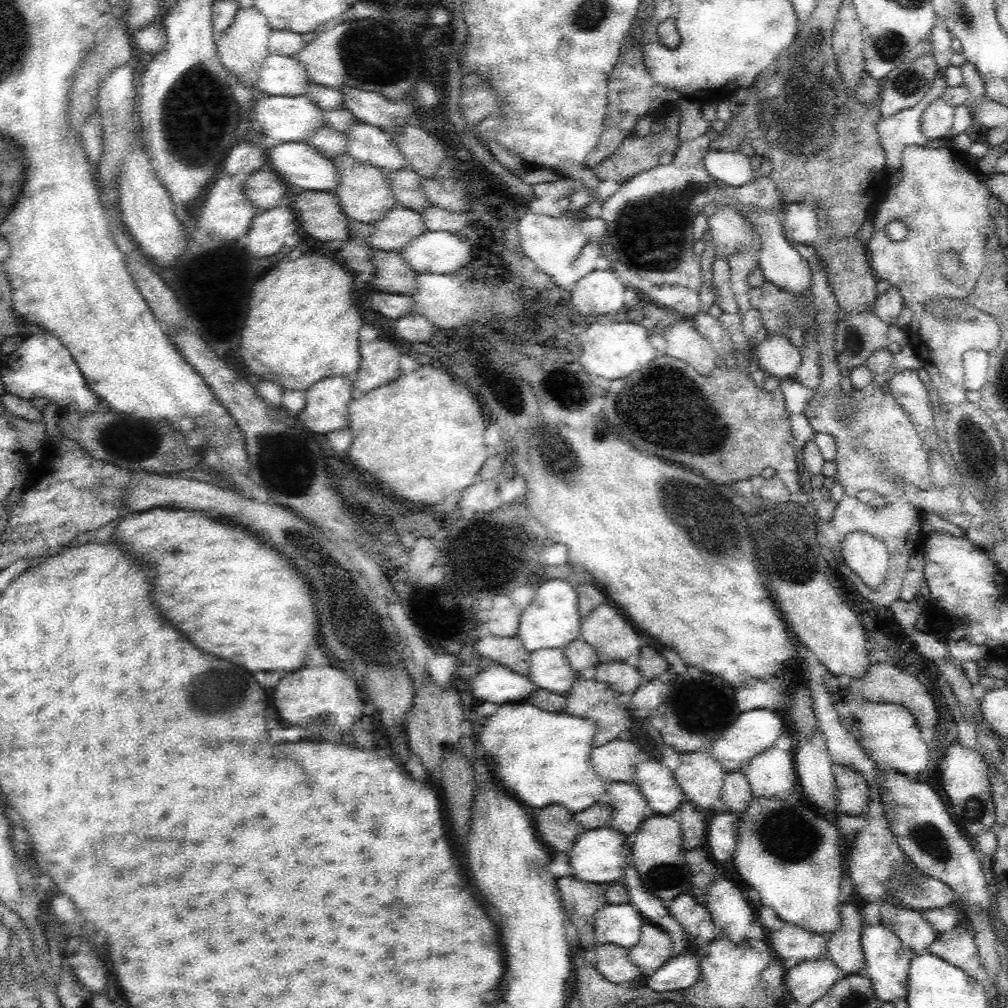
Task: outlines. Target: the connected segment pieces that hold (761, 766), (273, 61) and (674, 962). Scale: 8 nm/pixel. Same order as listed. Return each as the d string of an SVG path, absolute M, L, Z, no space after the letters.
M770 748L760 756L754 756L742 772L746 774L756 798L786 800L798 794L796 756L780 748Z
M270 54L258 74L262 96L302 96L308 94L312 80L296 56Z
M676 956L668 960L660 970L656 970L646 980L646 988L654 992L684 992L700 980L700 956Z

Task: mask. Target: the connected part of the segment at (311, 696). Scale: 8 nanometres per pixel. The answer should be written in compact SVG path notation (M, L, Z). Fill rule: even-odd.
M322 666L322 668L300 668L296 672L286 674L280 684L274 688L274 708L280 714L280 718L284 718L288 724L298 724L304 726L312 736L318 736L320 740L320 732L322 730L334 730L336 734L350 730L364 712L364 696L362 696L362 688L360 684L356 684L352 678L348 678L342 670L338 668L330 668L330 666Z

